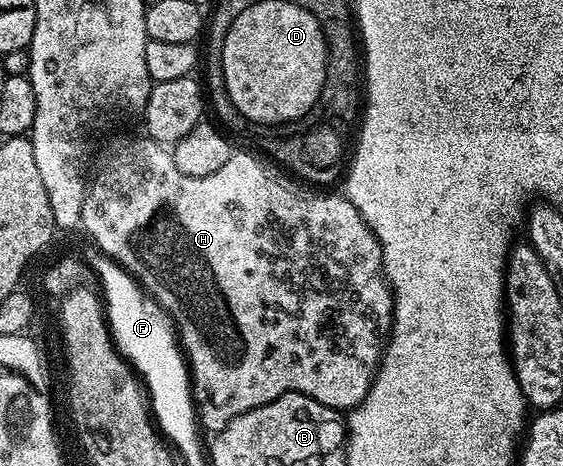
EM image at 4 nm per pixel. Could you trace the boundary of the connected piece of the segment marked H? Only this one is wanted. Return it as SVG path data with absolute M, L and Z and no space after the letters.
M148 137L140 138L141 139L129 139L126 143L119 144L118 147L106 157L105 164L97 171L97 176L95 176L94 179L92 176L91 182L88 184L85 192L85 200L82 203L81 227L83 231L86 231L86 233L93 238L92 246L96 248L96 250L102 251L103 254L113 259L118 266L128 271L137 283L148 292L152 301L169 315L176 334L179 336L179 343L183 348L184 358L187 360L188 369L191 372L192 394L195 400L196 410L199 412L200 426L204 428L205 431L206 429L209 430L209 433L221 431L235 417L239 417L251 409L262 407L271 401L275 401L275 397L279 397L285 391L298 391L342 413L359 406L363 401L363 397L367 397L367 393L373 384L373 378L377 375L377 366L381 364L383 344L386 342L390 327L393 326L393 290L389 288L389 282L385 279L385 270L381 267L379 241L373 236L371 229L363 221L363 217L359 217L359 209L355 209L355 205L351 205L351 201L346 199L344 194L341 193L337 193L337 195L296 195L295 192L288 191L275 176L269 175L268 169L265 168L255 156L248 155L247 152L241 150L234 153L220 169L215 169L215 173L207 173L207 177L187 177L187 173L179 173L179 169L175 169L173 152L166 144L156 143L155 140Z

